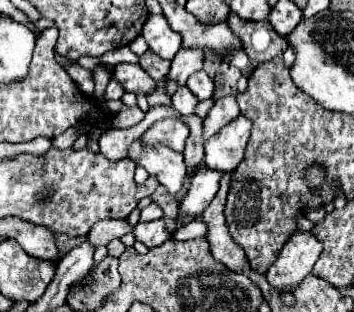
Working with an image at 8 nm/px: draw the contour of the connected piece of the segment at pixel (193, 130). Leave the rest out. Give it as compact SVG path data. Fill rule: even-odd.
M192 115L192 117L182 117L188 127L190 127L190 137L188 137L188 143L186 143L186 149L184 149L184 159L186 159L186 167L188 167L188 175L186 175L186 181L184 181L184 187L180 189L180 193L174 195L176 203L180 205L184 195L188 193L190 189L190 181L196 173L196 167L198 163L204 159L204 139L202 139L202 119L198 115Z

